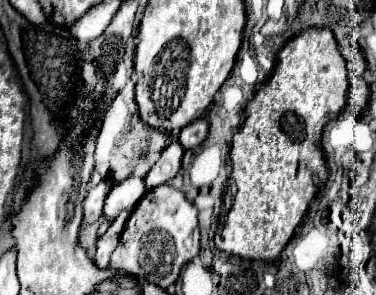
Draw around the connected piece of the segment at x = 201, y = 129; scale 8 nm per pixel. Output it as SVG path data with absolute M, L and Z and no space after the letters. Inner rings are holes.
M196 119L182 129L178 141L184 149L198 149L204 143L206 135L208 135L208 123L204 119Z

